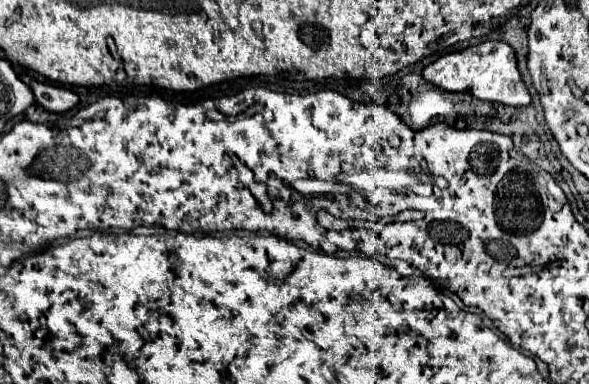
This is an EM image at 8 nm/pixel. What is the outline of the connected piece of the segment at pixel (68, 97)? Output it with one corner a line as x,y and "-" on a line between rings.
33,81
31,91
35,95
37,105
41,105
43,109
53,111
53,113
65,113
65,111
73,109
79,103
77,93
73,93
67,87
57,87
57,85

